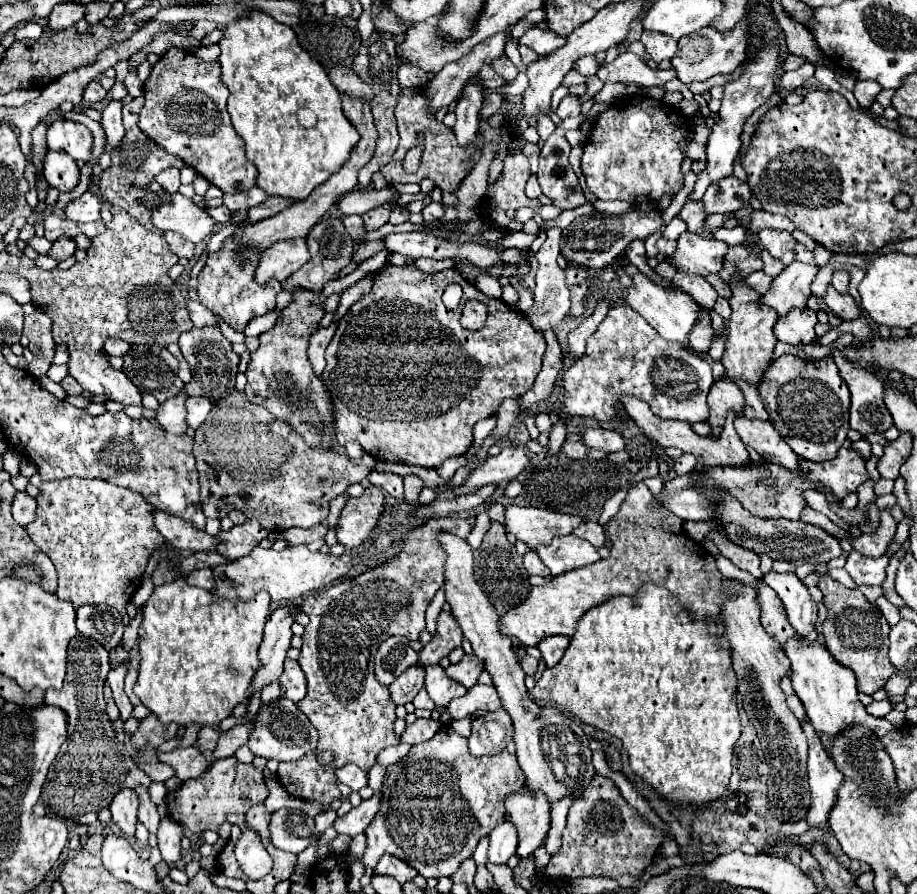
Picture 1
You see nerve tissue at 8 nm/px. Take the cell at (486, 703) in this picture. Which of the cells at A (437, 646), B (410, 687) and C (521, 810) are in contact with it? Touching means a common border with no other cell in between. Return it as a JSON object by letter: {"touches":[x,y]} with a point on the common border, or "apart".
{"A":"apart","B":"apart","C":"apart"}

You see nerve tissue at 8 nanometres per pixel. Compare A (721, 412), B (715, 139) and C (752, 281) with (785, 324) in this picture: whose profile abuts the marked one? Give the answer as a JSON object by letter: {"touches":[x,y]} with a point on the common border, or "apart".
{"A":"apart","B":"apart","C":"apart"}

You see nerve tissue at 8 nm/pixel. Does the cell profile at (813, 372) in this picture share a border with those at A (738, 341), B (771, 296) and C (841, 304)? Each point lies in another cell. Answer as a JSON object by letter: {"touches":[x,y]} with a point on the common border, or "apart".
{"A":{"touches":[764,373]},"B":"apart","C":"apart"}

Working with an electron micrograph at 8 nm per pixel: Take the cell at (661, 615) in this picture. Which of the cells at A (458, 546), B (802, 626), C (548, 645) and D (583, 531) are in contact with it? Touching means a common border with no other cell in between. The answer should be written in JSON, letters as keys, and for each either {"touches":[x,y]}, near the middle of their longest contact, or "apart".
{"A":{"touches":[565,710]},"B":"apart","C":{"touches":[562,655]},"D":"apart"}

